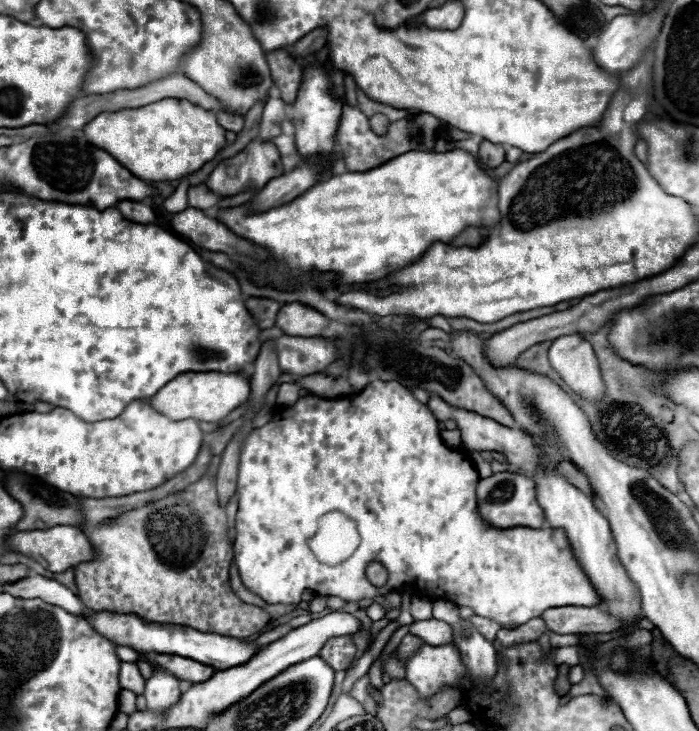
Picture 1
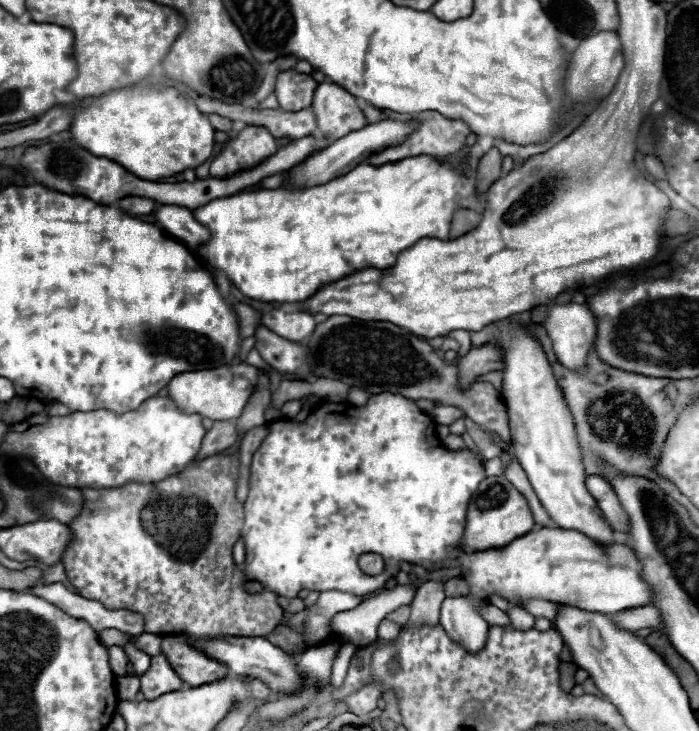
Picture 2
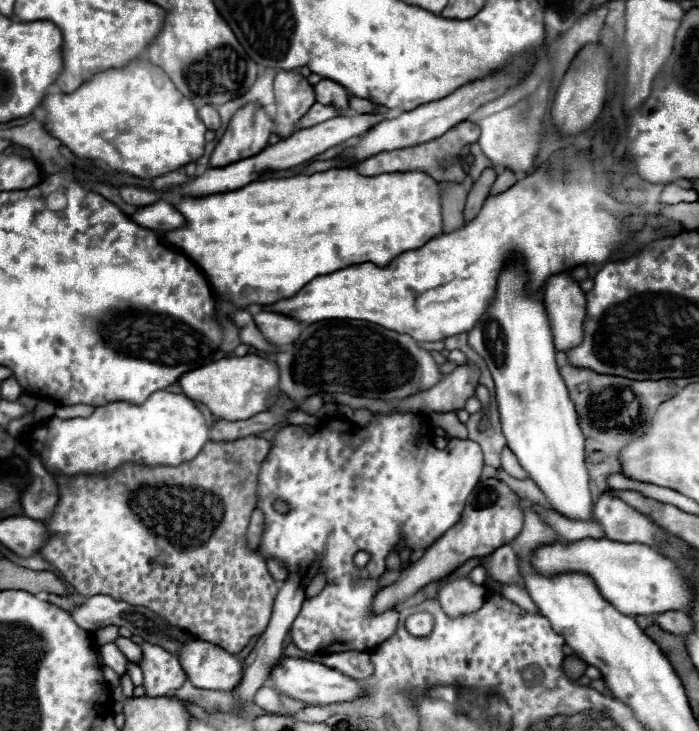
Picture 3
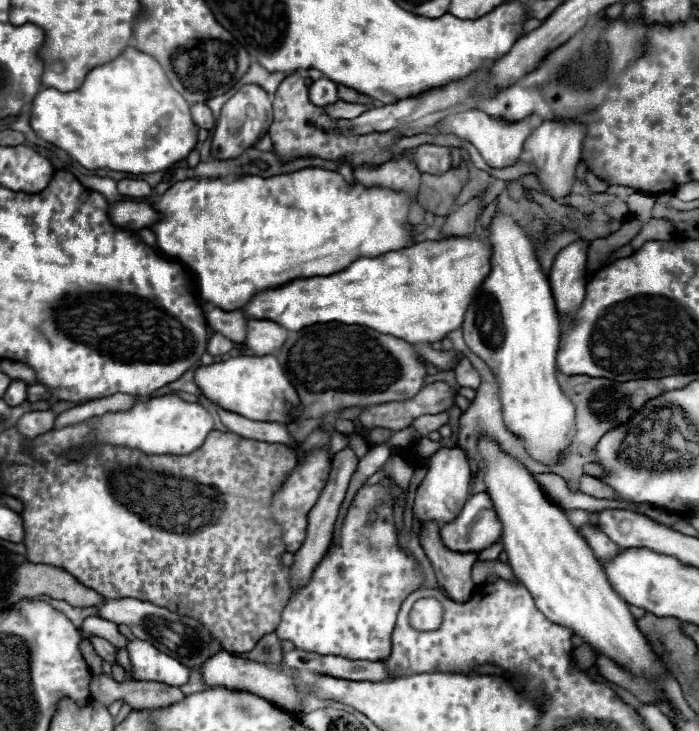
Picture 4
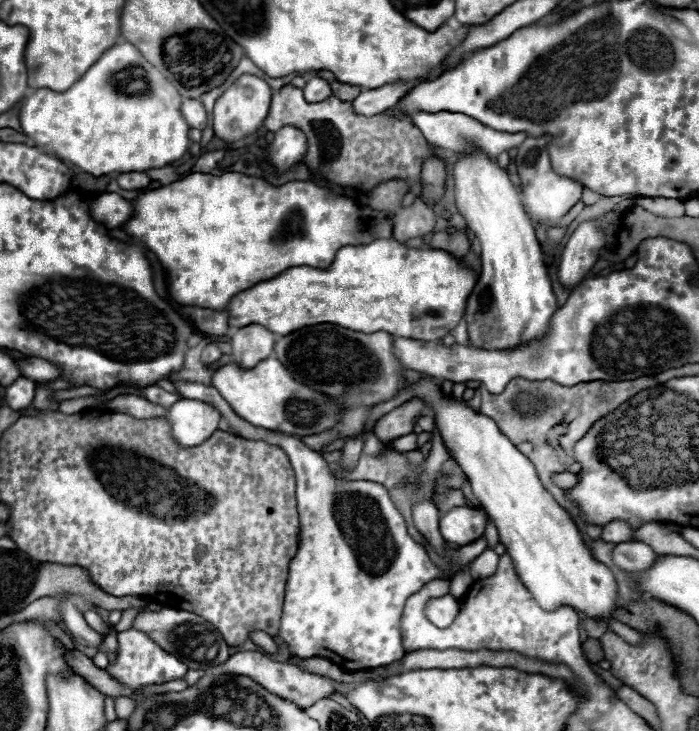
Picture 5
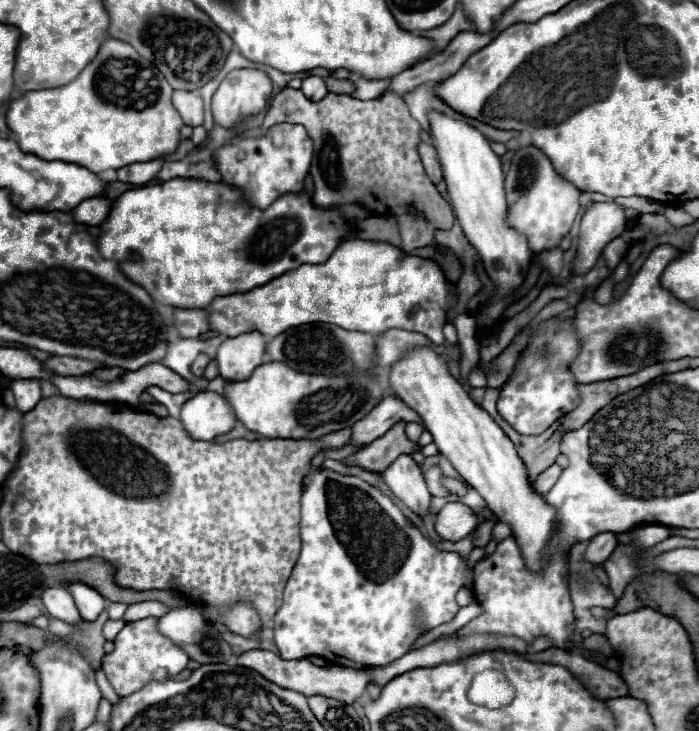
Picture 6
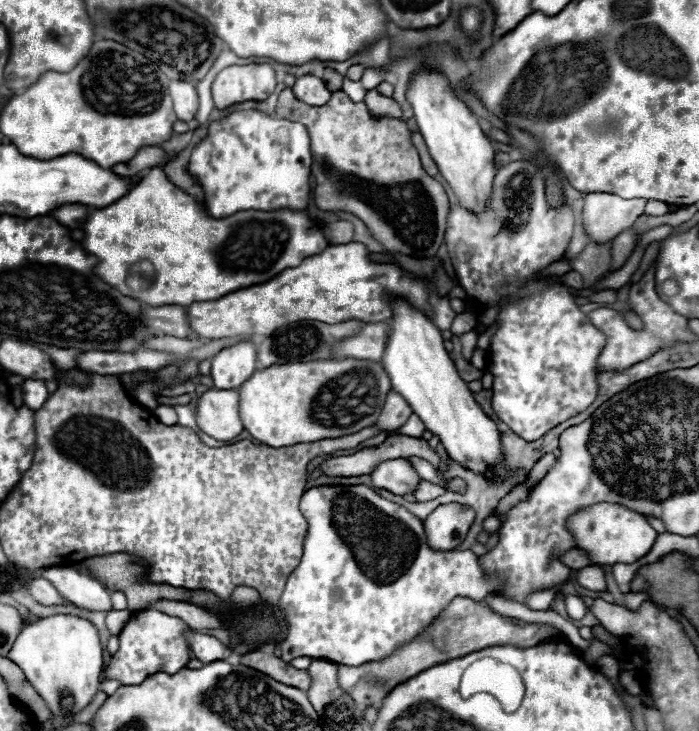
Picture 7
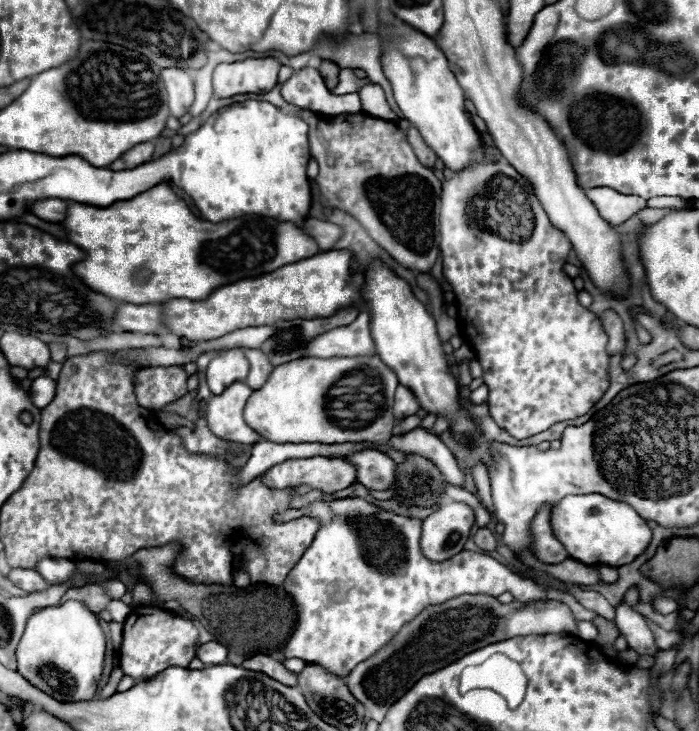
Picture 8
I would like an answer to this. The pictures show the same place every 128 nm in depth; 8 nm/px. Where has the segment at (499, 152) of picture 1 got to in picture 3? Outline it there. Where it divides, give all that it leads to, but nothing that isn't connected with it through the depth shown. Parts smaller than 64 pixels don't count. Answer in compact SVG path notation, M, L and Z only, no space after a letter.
M486 168L486 170L480 174L480 178L474 182L474 186L472 186L470 194L468 194L466 206L464 206L464 218L466 218L466 220L472 220L472 218L480 212L484 200L486 200L488 194L490 194L490 188L492 188L496 176L498 176L498 170L496 170L496 168Z

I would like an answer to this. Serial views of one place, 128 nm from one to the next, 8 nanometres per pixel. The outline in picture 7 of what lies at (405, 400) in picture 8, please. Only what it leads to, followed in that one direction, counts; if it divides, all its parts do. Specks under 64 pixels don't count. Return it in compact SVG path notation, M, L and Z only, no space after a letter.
M390 390L390 394L386 396L386 406L382 408L378 422L374 422L374 428L384 430L384 432L398 430L400 426L406 424L410 414L412 414L412 408L408 406L408 402L398 392Z

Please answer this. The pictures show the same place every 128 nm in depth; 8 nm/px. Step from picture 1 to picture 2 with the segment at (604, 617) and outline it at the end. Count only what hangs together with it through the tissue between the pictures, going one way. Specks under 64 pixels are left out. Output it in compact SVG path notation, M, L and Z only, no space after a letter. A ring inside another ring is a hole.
M528 600L528 612L532 616L542 616L542 618L548 618L550 622L554 622L558 616L558 606L552 602L546 602L546 600ZM652 606L622 610L622 612L616 612L616 614L610 614L610 620L612 620L620 630L628 630L628 632L636 632L636 630L648 628L648 626L662 628L660 614L658 614L658 610L654 610Z

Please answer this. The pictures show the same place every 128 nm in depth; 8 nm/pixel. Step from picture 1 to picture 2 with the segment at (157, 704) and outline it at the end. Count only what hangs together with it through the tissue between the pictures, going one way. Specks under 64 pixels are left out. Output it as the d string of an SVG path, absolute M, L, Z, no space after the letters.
M164 654L152 656L150 668L140 676L140 692L146 696L146 700L154 700L162 694L182 690L182 686L184 682L172 670Z

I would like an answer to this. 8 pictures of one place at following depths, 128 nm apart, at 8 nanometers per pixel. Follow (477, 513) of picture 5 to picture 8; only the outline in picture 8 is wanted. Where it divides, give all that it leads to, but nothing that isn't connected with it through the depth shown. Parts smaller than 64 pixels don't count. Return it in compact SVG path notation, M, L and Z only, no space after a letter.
M450 502L422 520L420 548L426 558L442 562L464 550L474 524L474 510L464 502Z

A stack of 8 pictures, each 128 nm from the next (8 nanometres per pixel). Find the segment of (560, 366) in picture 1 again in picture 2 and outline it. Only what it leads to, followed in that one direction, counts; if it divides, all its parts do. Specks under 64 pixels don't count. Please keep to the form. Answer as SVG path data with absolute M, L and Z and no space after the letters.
M548 304L548 308L550 312L544 326L558 362L562 362L568 370L584 374L586 356L596 334L596 320L592 312L582 304Z

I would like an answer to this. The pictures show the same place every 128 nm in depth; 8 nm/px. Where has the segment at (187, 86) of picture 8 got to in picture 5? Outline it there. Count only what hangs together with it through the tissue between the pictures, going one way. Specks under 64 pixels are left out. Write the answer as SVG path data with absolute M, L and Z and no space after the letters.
M184 98L182 100L182 116L186 118L190 128L204 130L208 124L208 114L204 110L204 104L196 98Z

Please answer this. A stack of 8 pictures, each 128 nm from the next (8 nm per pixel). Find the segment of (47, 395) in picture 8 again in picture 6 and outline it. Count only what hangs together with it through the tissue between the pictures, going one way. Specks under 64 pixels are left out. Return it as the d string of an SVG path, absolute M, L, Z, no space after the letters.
M12 380L12 383L6 388L12 390L14 400L16 400L16 408L20 412L32 410L42 400L38 380Z

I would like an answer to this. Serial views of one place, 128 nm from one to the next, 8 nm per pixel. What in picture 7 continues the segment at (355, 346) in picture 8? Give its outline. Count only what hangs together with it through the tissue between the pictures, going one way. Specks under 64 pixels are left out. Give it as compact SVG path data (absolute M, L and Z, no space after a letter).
M386 322L362 324L360 336L354 336L336 344L336 354L358 358L358 360L382 362L382 354L388 338L390 338L390 326Z

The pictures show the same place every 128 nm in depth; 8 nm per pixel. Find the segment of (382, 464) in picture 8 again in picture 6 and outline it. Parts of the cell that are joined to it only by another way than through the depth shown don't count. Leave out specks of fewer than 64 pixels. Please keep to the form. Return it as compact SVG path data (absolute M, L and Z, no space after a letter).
M402 454L392 462L383 472L383 480L414 514L420 518L430 514L432 496L420 468L408 454Z

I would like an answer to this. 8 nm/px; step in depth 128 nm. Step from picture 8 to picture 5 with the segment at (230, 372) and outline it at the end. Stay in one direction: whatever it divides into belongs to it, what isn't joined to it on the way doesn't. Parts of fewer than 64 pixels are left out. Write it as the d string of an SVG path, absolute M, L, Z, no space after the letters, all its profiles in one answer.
M250 324L244 328L236 328L230 336L232 362L238 362L244 368L254 368L258 362L266 360L272 354L274 342L276 334L272 334L264 326Z

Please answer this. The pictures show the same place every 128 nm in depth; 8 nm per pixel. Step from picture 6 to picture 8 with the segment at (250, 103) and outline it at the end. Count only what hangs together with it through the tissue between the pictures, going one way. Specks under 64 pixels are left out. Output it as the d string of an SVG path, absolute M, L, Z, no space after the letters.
M248 58L232 64L218 64L212 74L214 96L230 98L236 94L264 94L278 84L280 62L276 58Z

